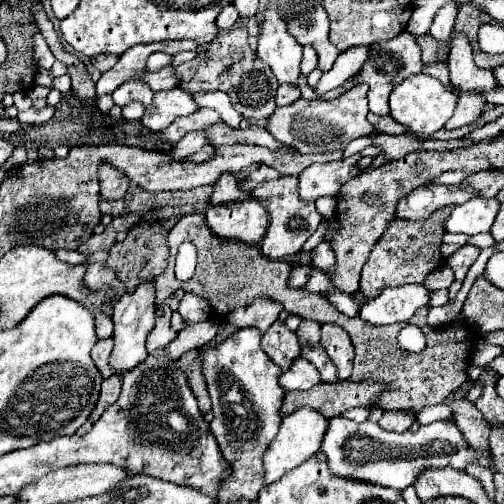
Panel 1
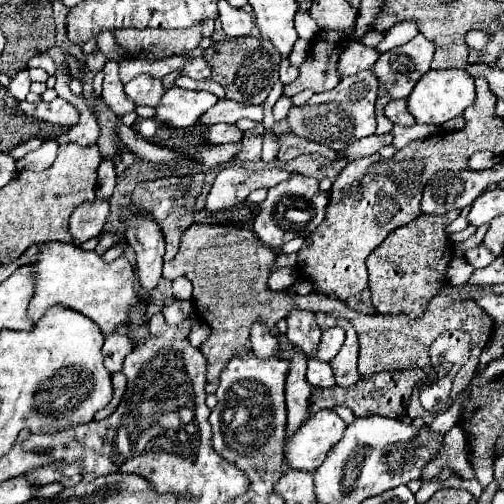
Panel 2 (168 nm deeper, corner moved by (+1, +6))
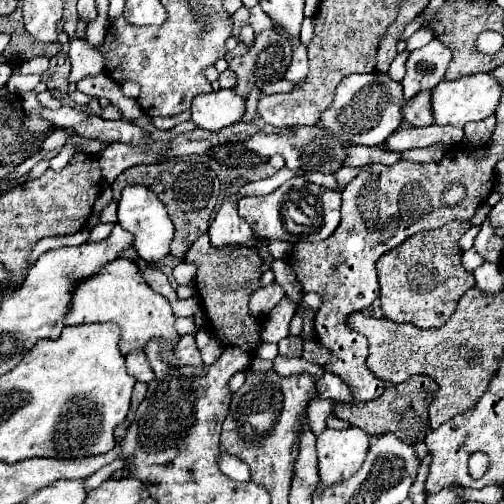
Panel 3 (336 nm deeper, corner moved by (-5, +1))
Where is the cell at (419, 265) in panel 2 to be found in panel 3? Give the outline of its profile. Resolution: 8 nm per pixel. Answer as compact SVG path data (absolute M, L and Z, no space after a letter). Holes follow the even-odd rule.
M452 220L452 222L444 224L442 228L418 232L418 234L410 236L408 240L404 240L400 246L386 252L376 262L378 280L380 280L380 308L388 320L408 322L408 324L414 324L416 328L438 328L452 316L452 312L458 306L460 296L474 286L474 276L462 268L462 262L460 262L462 250L458 246L460 236L468 228L470 228L470 222Z

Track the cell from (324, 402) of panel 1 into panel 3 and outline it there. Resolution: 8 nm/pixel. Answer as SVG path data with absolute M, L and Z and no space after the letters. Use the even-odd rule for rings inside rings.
M410 376L402 384L386 384L384 394L368 400L368 402L348 402L348 404L334 404L334 416L348 420L352 426L362 428L366 434L382 434L382 432L394 432L400 436L400 440L408 444L416 444L422 440L428 430L428 402L438 392L438 384L430 376Z

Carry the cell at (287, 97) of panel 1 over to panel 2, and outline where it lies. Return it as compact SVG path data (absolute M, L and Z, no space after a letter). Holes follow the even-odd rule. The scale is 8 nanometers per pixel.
M284 57L284 59L280 61L280 81L282 81L284 85L288 85L288 83L292 83L296 77L298 77L298 67L294 67L288 57Z

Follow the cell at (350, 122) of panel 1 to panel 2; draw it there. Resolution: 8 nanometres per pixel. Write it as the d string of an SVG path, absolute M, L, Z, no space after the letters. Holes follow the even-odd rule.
M366 69L356 75L344 77L334 89L314 93L306 101L306 105L292 107L288 115L290 129L298 137L306 137L316 143L324 143L336 151L342 151L346 145L376 133L376 117L374 117L376 93L378 93L378 77L374 77L372 71Z

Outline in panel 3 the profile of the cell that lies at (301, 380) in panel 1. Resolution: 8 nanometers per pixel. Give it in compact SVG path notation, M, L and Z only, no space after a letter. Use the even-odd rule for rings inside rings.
M324 372L324 376L316 378L316 392L320 398L328 398L332 402L352 402L352 394L348 390L348 386L336 378L336 374L332 372Z

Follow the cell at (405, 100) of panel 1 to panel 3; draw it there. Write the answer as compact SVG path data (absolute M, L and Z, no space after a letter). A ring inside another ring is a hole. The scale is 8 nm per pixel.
M492 74L462 76L458 80L442 80L432 88L432 116L440 126L464 126L470 120L484 120L494 114L500 100L500 84Z

